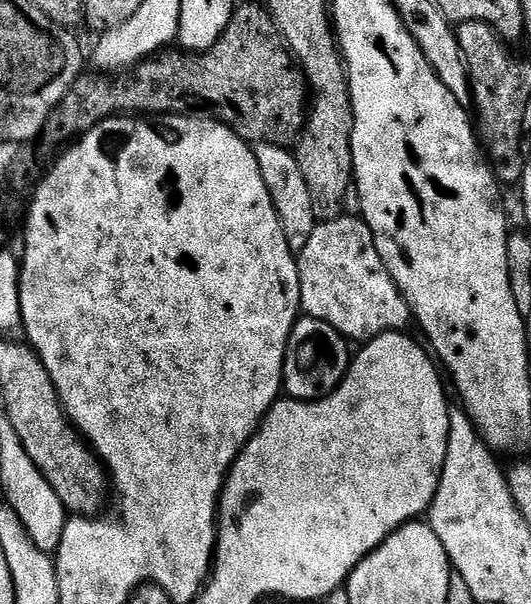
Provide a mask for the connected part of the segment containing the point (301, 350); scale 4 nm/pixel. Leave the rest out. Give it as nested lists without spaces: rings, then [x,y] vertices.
[[[308,316],[298,317],[287,344],[285,353],[285,376],[283,379],[283,390],[290,398],[297,398],[300,402],[315,402],[318,398],[326,398],[328,394],[337,389],[337,385],[345,379],[345,373],[349,370],[351,361],[350,343],[338,330],[331,328],[323,320],[315,320]]]

